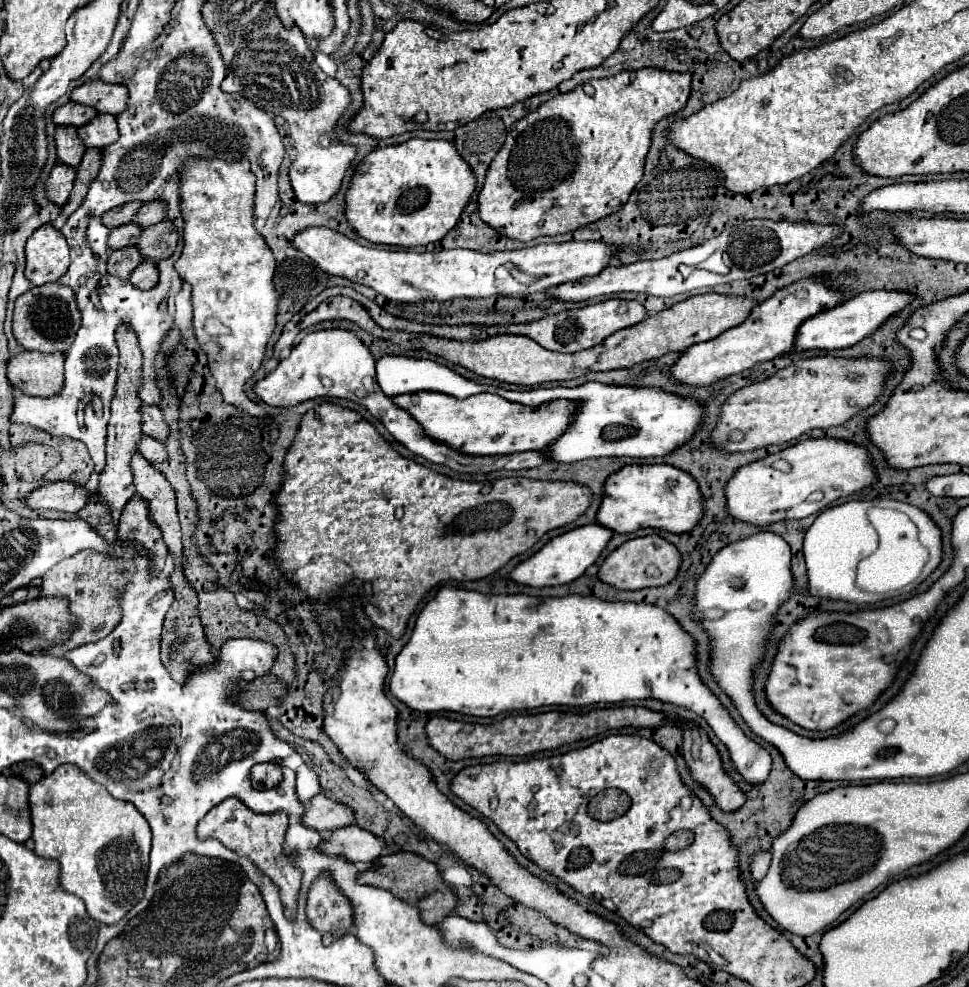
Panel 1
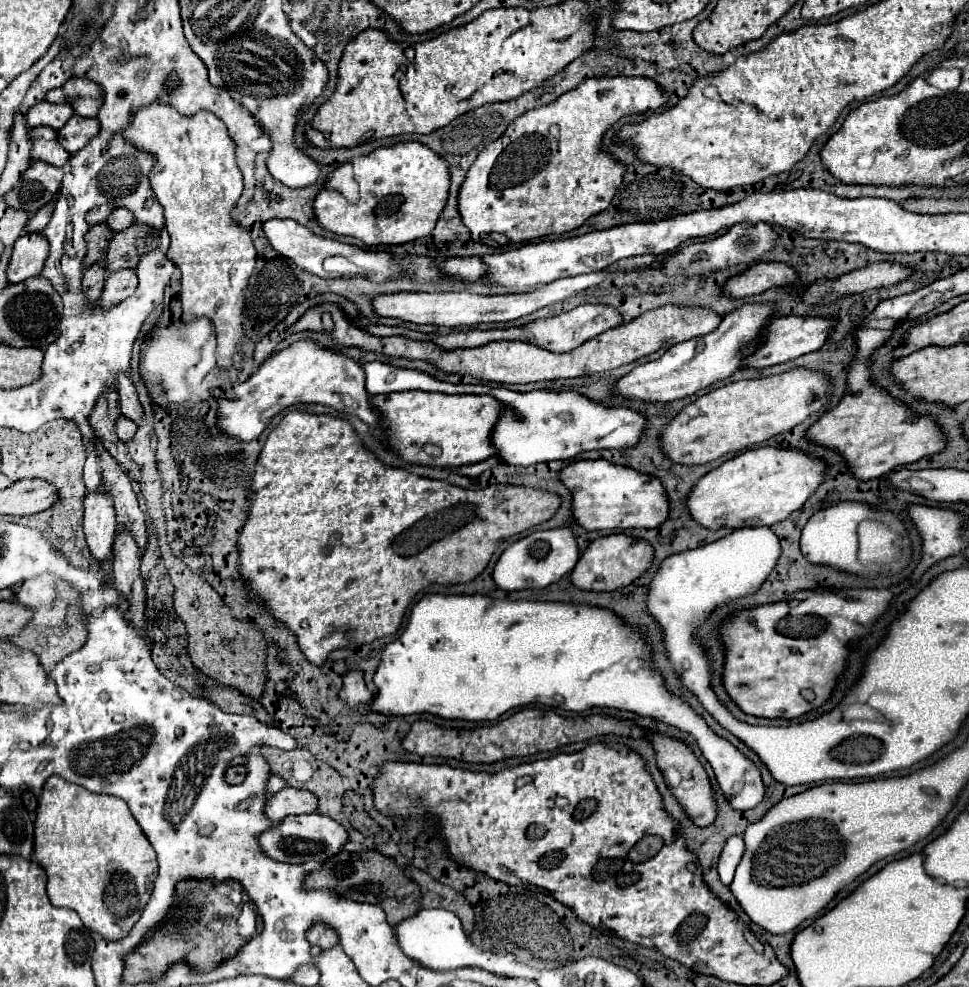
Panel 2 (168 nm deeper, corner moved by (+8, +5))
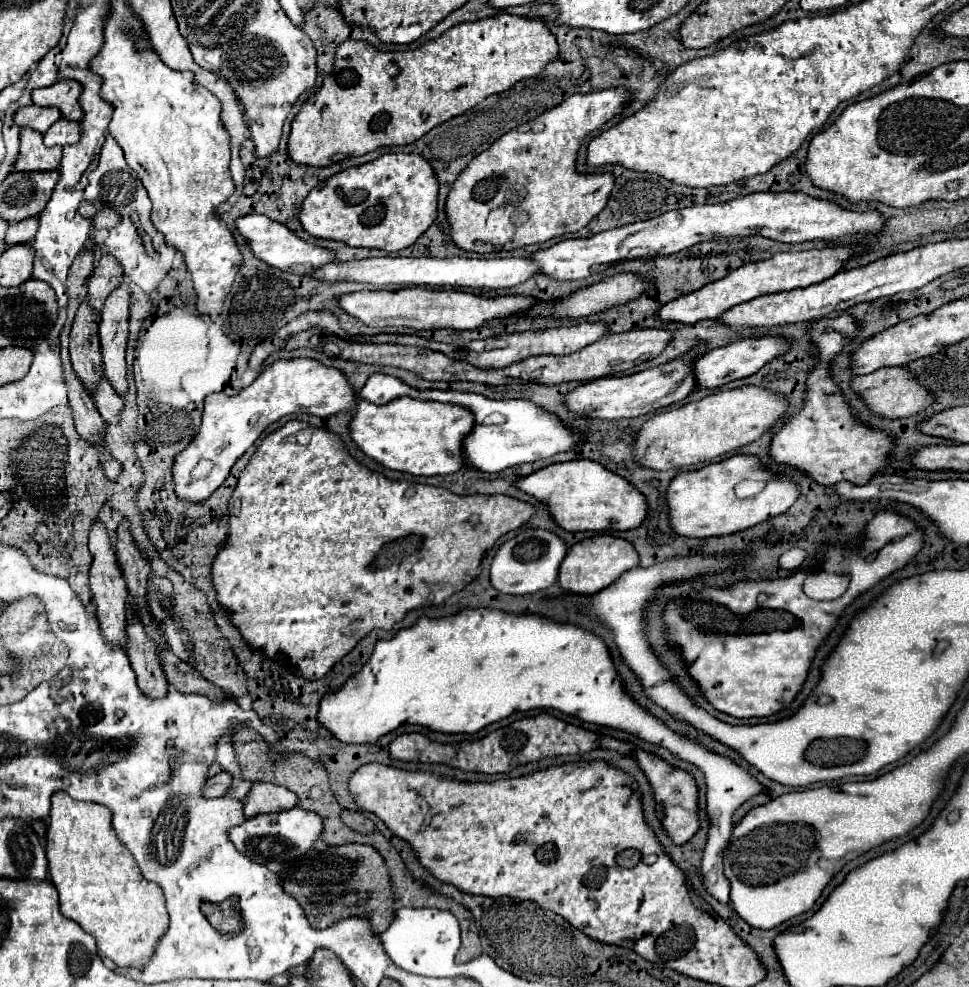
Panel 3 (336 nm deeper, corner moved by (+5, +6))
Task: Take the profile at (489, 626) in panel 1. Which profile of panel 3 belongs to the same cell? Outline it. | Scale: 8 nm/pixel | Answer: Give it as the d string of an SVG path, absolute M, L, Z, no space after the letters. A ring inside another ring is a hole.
M464 610L454 616L430 620L420 618L412 628L396 632L390 640L378 640L372 656L340 690L326 694L318 708L318 724L344 744L372 744L402 724L418 724L442 734L476 734L484 726L508 718L512 712L528 712L536 708L554 708L576 716L582 722L614 728L638 736L644 742L670 750L676 758L694 764L706 780L706 814L710 818L706 846L700 864L704 888L722 904L728 902L730 884L722 874L722 850L732 834L732 814L750 796L762 790L760 784L732 760L708 752L700 744L686 740L666 728L664 722L644 712L622 688L606 644L572 624L556 624L542 616L506 614L502 610Z

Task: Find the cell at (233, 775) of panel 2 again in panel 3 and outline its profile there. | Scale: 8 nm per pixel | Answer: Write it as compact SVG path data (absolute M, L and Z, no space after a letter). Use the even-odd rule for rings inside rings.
M220 772L220 774L206 780L206 784L202 788L202 796L204 798L220 798L226 794L230 784L232 784L232 776L226 772Z

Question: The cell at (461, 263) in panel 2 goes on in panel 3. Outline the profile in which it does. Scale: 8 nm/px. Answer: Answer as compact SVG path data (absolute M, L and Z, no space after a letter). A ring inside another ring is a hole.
M362 258L324 264L310 274L320 282L362 282L362 284L404 284L404 286L448 286L448 288L510 288L536 276L538 268L530 258Z

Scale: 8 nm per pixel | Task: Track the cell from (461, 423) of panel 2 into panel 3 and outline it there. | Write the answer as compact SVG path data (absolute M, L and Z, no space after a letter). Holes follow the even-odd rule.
M404 396L384 406L360 400L348 430L354 444L384 468L402 470L412 476L438 476L458 472L464 466L462 440L472 424L474 418L466 408Z

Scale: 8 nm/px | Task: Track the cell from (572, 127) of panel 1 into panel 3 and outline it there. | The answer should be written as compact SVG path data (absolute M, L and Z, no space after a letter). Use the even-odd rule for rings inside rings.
M610 88L610 90L604 90L604 92L590 92L590 94L584 94L584 96L572 94L572 96L566 98L562 104L558 104L556 108L546 110L546 112L544 112L542 116L538 116L536 120L532 120L532 122L528 122L528 124L524 124L524 126L518 126L518 128L506 132L506 134L500 136L486 152L478 154L478 156L472 160L472 164L468 164L466 172L456 178L452 190L450 190L448 198L446 198L446 208L444 208L444 210L446 210L448 224L450 224L450 238L452 238L452 242L454 242L458 248L466 250L466 252L488 254L488 252L516 250L516 248L524 248L524 246L530 246L530 244L542 244L542 242L546 242L546 240L550 240L550 238L556 238L556 236L562 236L562 234L568 234L568 232L576 232L576 230L584 228L584 226L606 206L608 196L610 196L610 190L612 190L612 186L614 186L614 176L612 176L612 174L590 174L590 176L578 174L578 172L576 172L576 152L578 152L580 142L584 140L584 136L590 134L592 130L600 128L602 124L606 124L606 122L608 122L610 118L614 118L616 114L620 114L630 96L632 96L632 94L626 92L624 88Z

